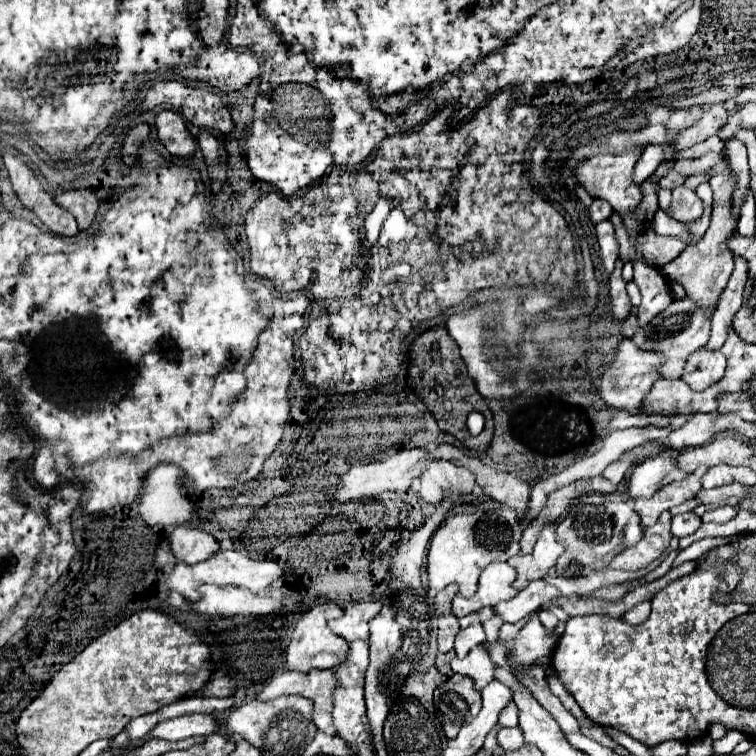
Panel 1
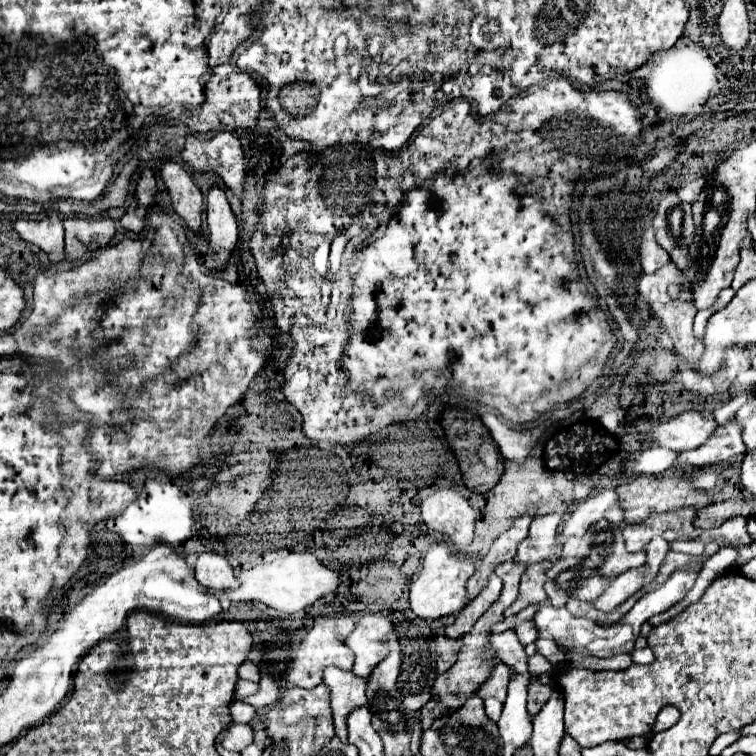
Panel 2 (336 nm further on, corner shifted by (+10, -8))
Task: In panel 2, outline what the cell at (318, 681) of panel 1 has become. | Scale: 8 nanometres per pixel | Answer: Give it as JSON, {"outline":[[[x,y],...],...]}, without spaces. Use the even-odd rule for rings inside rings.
{"outline":[[[325,668],[323,682],[331,690],[331,708],[335,720],[335,734],[341,742],[347,742],[347,716],[361,706],[369,706],[365,696],[367,678],[359,678],[353,672],[341,668]]]}

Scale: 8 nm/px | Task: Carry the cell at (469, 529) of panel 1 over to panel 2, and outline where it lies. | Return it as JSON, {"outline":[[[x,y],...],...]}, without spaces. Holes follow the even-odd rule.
{"outline":[[[443,542],[433,544],[423,560],[419,574],[409,586],[411,590],[409,604],[411,604],[413,614],[417,614],[423,620],[435,620],[435,618],[463,610],[463,606],[467,604],[465,584],[473,576],[473,572],[475,572],[473,562],[469,562],[467,558],[457,558],[455,554],[447,554],[447,546]]]}

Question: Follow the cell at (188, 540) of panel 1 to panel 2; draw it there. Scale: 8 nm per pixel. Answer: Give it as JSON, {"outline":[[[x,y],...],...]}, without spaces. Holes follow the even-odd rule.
{"outline":[[[205,552],[197,558],[195,578],[201,586],[209,590],[229,590],[239,586],[231,564],[215,552]]]}

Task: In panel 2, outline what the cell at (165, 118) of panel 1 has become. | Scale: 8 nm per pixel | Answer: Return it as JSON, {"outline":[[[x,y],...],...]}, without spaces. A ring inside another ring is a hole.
{"outline":[[[177,162],[163,164],[161,178],[169,190],[175,212],[187,222],[187,226],[195,234],[201,234],[201,210],[203,210],[201,190]]]}

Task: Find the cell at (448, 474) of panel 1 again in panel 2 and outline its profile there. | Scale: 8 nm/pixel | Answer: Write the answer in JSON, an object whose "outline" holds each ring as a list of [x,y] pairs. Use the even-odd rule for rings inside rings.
{"outline":[[[437,488],[421,502],[421,518],[429,530],[441,532],[463,550],[473,540],[475,510],[453,488]]]}

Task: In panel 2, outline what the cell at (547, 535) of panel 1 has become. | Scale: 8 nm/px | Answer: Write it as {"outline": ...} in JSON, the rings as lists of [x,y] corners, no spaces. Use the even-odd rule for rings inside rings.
{"outline":[[[539,562],[537,566],[529,566],[525,572],[523,572],[523,578],[521,578],[521,588],[519,588],[519,596],[517,600],[505,610],[505,616],[513,616],[517,614],[519,610],[531,606],[531,604],[537,604],[541,600],[547,598],[545,590],[543,590],[543,584],[547,582],[547,576],[545,572],[551,568],[553,564],[551,562]]]}

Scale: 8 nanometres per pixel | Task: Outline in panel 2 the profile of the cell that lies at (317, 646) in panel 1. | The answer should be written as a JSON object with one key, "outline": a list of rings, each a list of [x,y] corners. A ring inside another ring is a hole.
{"outline":[[[339,616],[339,618],[317,618],[317,624],[307,630],[307,636],[303,638],[301,646],[297,648],[297,658],[291,664],[291,670],[287,674],[287,682],[301,688],[315,688],[323,680],[323,670],[327,666],[337,666],[341,670],[353,668],[353,652],[345,646],[345,638],[353,632],[355,622],[351,616]]]}

